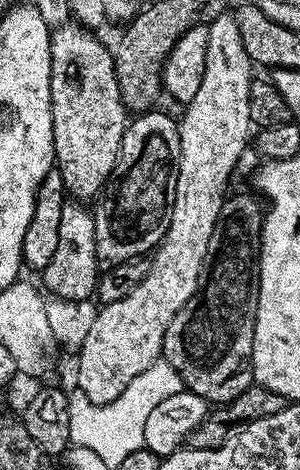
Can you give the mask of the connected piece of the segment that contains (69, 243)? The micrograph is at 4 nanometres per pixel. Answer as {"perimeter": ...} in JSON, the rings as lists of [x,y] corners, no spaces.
{"perimeter":[[[67,200],[59,219],[59,245],[51,256],[51,264],[43,272],[44,289],[54,298],[70,298],[83,302],[94,297],[99,277],[99,263],[95,252],[95,220],[93,210],[77,200]]]}

